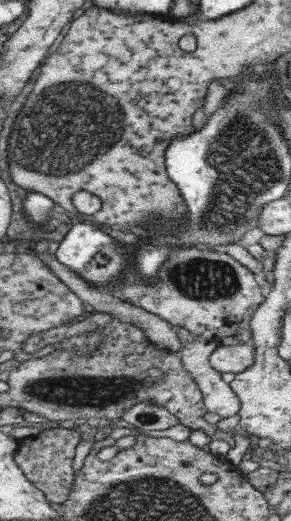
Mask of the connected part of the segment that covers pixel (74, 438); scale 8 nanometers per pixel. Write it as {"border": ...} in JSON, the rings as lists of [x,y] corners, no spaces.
{"border":[[[49,428],[36,436],[19,440],[19,451],[16,459],[24,474],[37,486],[51,503],[60,503],[70,498],[71,487],[75,481],[75,447],[85,436],[80,429]]]}

